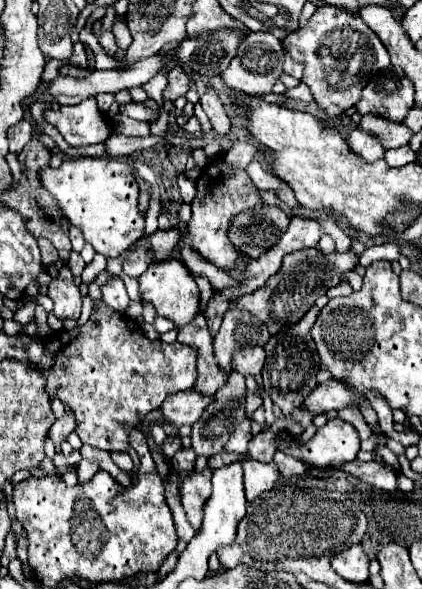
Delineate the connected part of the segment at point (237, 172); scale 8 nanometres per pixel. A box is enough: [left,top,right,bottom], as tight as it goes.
[186,142,262,270]

